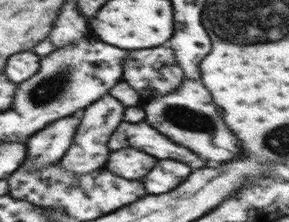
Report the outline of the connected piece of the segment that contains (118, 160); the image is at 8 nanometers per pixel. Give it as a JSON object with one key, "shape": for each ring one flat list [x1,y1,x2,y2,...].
{"shape":[[120,148,111,151,106,166,109,171,127,180,139,180,141,176,151,173,153,164,158,159,136,148]]}

